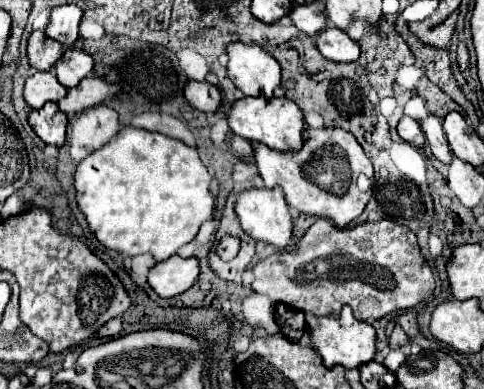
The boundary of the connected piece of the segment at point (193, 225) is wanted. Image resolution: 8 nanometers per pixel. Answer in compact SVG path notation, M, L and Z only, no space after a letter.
M133 126L121 128L111 142L107 142L99 150L93 150L87 158L83 158L77 164L77 170L73 176L75 202L85 214L85 220L93 236L99 242L103 242L107 248L113 248L127 256L137 256L147 252L159 262L151 268L147 282L161 298L183 294L199 276L197 258L179 258L179 256L169 258L169 256L173 256L183 244L191 242L199 226L205 220L213 218L215 198L209 193L209 184L211 184L211 174L201 162L197 148L189 148L181 140L175 140L157 132L133 128Z

